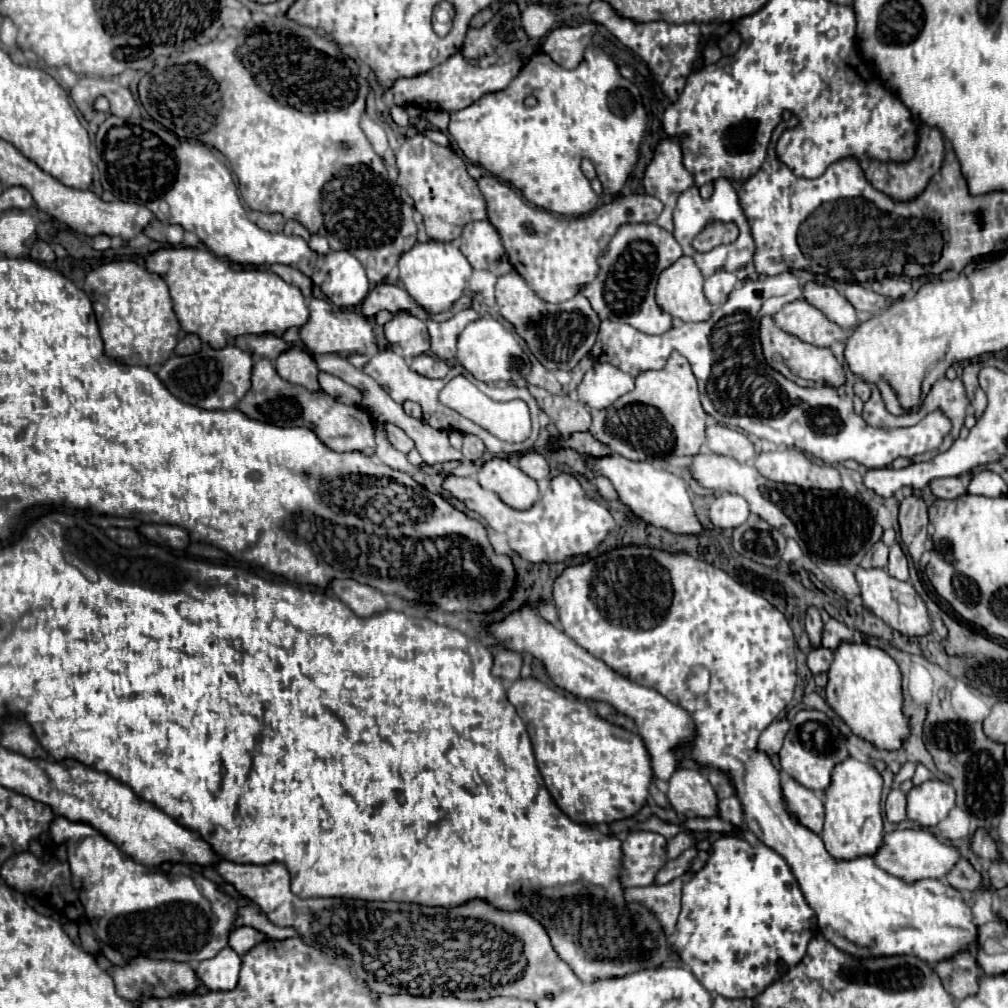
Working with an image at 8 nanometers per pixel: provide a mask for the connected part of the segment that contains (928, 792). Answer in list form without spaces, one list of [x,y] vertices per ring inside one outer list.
[[[927,780],[921,786],[915,786],[907,796],[907,818],[925,828],[937,826],[955,806],[955,788],[941,780]]]

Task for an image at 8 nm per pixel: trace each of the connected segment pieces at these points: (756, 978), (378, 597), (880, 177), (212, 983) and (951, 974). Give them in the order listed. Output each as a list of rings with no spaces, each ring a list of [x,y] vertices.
[[[721,836],[715,844],[713,844],[713,852],[707,860],[707,864],[701,868],[701,872],[695,872],[695,876],[691,878],[691,882],[685,884],[685,906],[681,900],[681,914],[679,914],[679,924],[677,924],[677,936],[673,938],[673,948],[677,948],[677,952],[681,952],[681,964],[689,966],[689,970],[697,976],[697,980],[701,980],[701,984],[705,988],[709,988],[709,992],[713,994],[721,994],[725,998],[745,998],[745,996],[759,996],[771,982],[779,980],[789,968],[797,966],[801,962],[801,958],[807,952],[807,944],[809,940],[817,934],[817,920],[815,920],[815,912],[813,908],[805,902],[799,884],[789,868],[789,864],[771,848],[767,846],[751,846],[749,842],[745,842],[739,836]]]
[[[333,580],[331,590],[361,618],[369,618],[387,610],[387,600],[381,592],[355,580]]]
[[[919,124],[917,128],[917,148],[915,156],[907,162],[881,162],[881,160],[869,160],[865,166],[865,178],[873,184],[873,188],[889,194],[893,200],[911,200],[917,196],[917,192],[923,192],[929,178],[941,168],[943,162],[943,152],[945,152],[945,142],[943,134],[937,128],[931,128],[927,124]]]
[[[227,946],[215,958],[203,960],[195,966],[195,974],[209,990],[233,990],[237,986],[241,958]]]
[[[959,952],[953,960],[945,960],[937,964],[937,974],[945,986],[945,990],[961,1002],[967,996],[975,996],[979,992],[981,982],[981,968],[973,952]]]

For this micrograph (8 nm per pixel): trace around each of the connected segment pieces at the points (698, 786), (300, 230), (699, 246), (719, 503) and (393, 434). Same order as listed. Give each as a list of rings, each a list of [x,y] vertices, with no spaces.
[[[679,768],[669,780],[669,802],[679,816],[711,818],[719,816],[719,798],[701,770]]]
[[[289,220],[289,222],[285,222],[285,234],[287,236],[291,236],[291,234],[297,234],[297,236],[301,236],[305,242],[309,242],[309,232],[299,224],[299,222],[295,222],[295,220]]]
[[[717,222],[717,224],[709,224],[701,230],[701,234],[697,234],[697,238],[693,240],[693,248],[699,252],[707,252],[711,248],[715,248],[717,244],[727,244],[737,240],[737,226],[733,222]]]
[[[721,494],[711,504],[711,522],[717,528],[737,528],[749,518],[749,506],[737,494]]]
[[[385,424],[385,434],[387,434],[387,440],[393,444],[393,448],[397,448],[399,452],[409,452],[415,444],[413,444],[413,440],[401,430],[401,428],[397,428],[395,424]]]

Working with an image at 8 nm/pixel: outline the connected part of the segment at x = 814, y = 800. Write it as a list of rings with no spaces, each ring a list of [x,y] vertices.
[[[783,776],[787,780],[781,786],[783,800],[787,804],[789,814],[805,828],[811,832],[819,834],[823,830],[823,818],[825,818],[825,808],[821,796],[817,796],[813,790],[807,790],[805,786],[797,784],[791,776]]]

